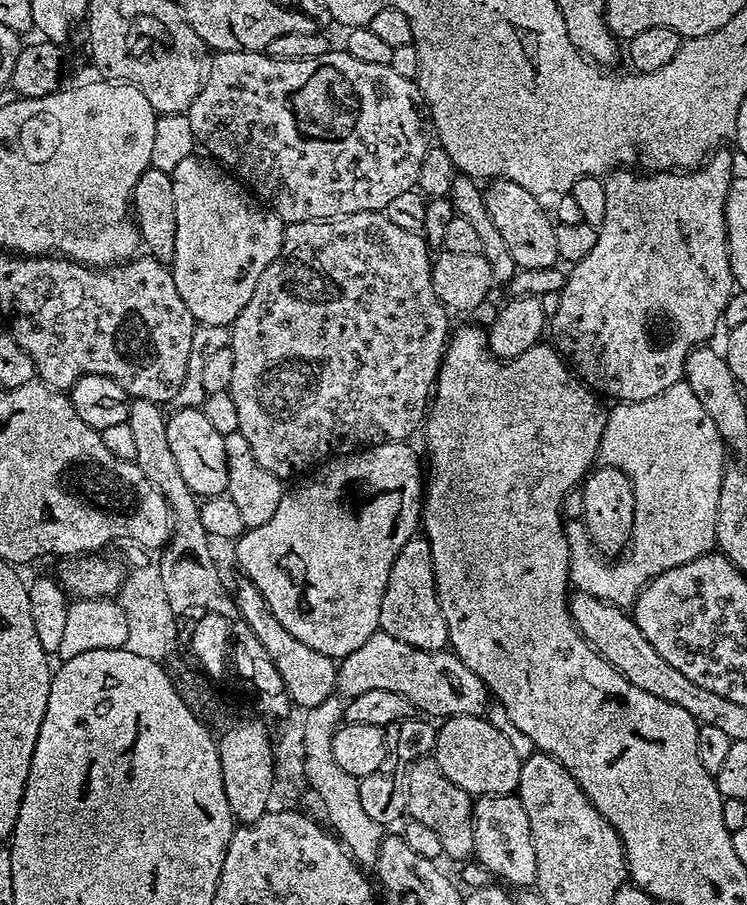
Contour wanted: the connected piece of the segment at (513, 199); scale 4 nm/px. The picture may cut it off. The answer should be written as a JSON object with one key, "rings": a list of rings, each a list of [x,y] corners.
{"rings":[[[493,180],[484,192],[486,210],[490,210],[490,218],[494,226],[498,226],[506,247],[514,258],[517,269],[522,268],[554,268],[557,267],[560,255],[554,239],[556,224],[553,217],[544,213],[541,197],[530,190],[522,190],[518,182],[513,180]]]}

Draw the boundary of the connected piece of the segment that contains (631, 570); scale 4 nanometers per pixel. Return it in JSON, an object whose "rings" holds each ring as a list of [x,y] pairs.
{"rings":[[[688,382],[670,386],[670,390],[654,394],[654,398],[620,402],[613,408],[616,409],[608,412],[598,460],[601,465],[622,470],[630,478],[634,490],[632,538],[626,555],[609,563],[612,565],[597,576],[586,577],[582,588],[607,604],[628,610],[636,603],[641,588],[655,576],[716,548],[716,507],[726,467],[726,449],[720,441],[718,426],[714,426],[714,418],[706,414]]]}

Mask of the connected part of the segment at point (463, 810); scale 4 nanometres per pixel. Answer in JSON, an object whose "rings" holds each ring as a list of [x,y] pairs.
{"rings":[[[421,758],[408,770],[408,810],[407,815],[413,820],[430,826],[438,839],[442,841],[442,850],[447,859],[464,862],[475,853],[474,830],[474,800],[466,790],[454,786],[446,774],[438,766],[435,758]]]}

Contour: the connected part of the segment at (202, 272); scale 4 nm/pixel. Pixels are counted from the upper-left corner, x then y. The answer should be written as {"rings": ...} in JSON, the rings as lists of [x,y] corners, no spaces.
{"rings":[[[203,155],[183,158],[172,171],[172,181],[176,226],[174,259],[170,267],[175,286],[197,323],[230,326],[254,294],[262,271],[280,253],[286,226],[280,216],[250,194],[235,175]]]}

